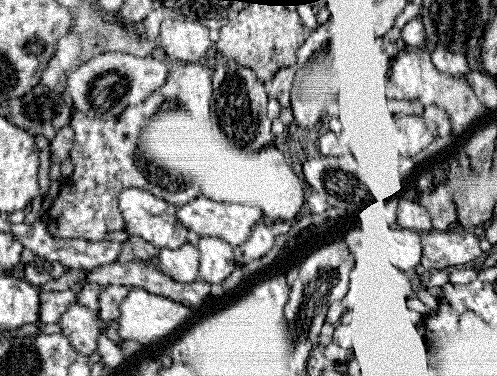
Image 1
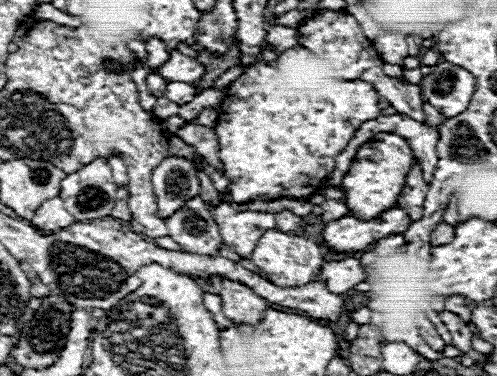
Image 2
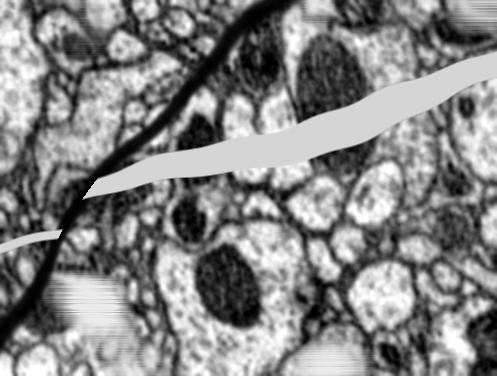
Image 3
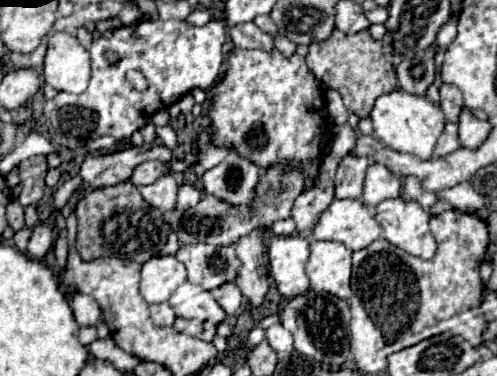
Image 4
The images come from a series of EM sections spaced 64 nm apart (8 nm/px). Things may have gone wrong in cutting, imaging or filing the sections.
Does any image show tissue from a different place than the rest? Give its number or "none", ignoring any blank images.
2

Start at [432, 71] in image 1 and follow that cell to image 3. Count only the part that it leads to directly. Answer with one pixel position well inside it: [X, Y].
[91, 139]

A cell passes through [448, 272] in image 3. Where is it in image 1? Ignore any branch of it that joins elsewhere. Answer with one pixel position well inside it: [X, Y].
[78, 323]

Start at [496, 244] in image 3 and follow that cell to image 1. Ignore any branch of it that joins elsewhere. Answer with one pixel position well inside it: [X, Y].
[4, 251]

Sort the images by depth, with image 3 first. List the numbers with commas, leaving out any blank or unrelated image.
3, 4, 1

